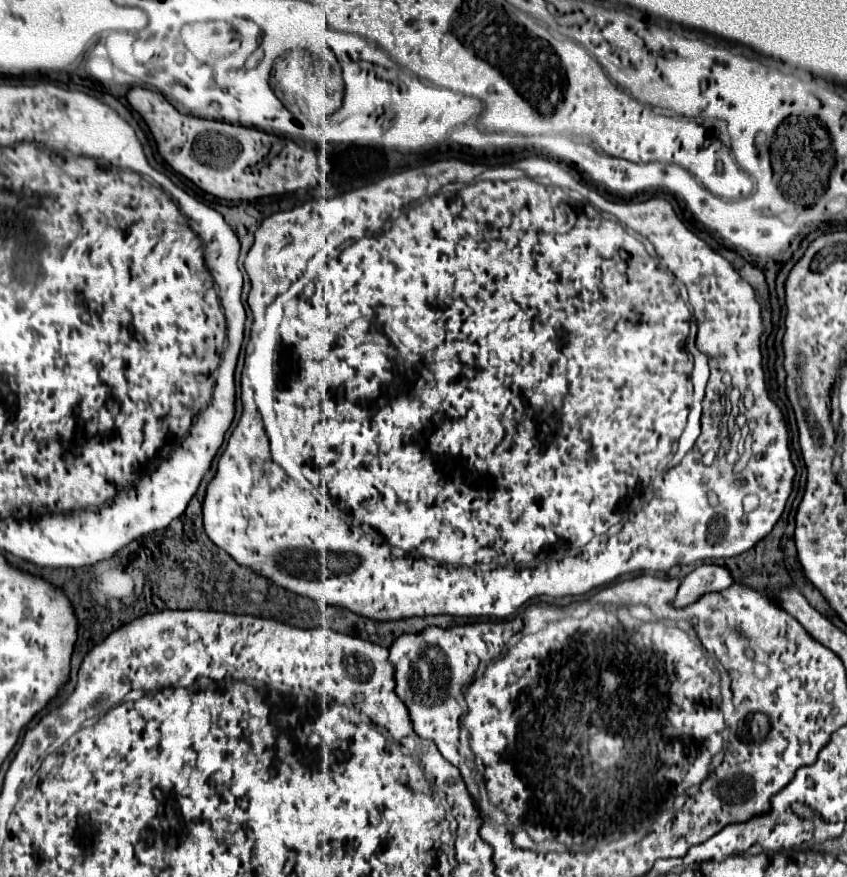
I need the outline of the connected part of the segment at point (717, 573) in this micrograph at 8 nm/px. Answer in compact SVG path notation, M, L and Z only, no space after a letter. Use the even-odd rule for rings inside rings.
M701 565L693 573L689 573L673 599L673 607L685 607L703 597L705 593L715 593L731 587L733 579L725 567L719 565Z

